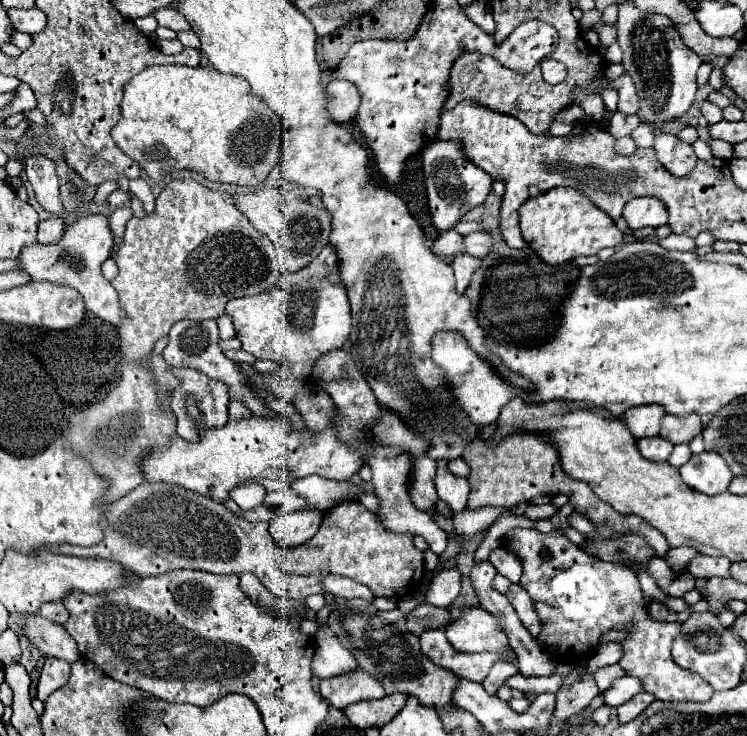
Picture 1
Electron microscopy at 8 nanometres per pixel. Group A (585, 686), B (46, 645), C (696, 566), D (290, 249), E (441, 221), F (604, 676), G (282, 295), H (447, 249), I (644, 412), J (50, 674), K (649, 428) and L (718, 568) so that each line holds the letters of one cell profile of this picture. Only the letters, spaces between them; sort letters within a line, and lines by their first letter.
A
B
C L
D
E
F
G
H
I K
J

